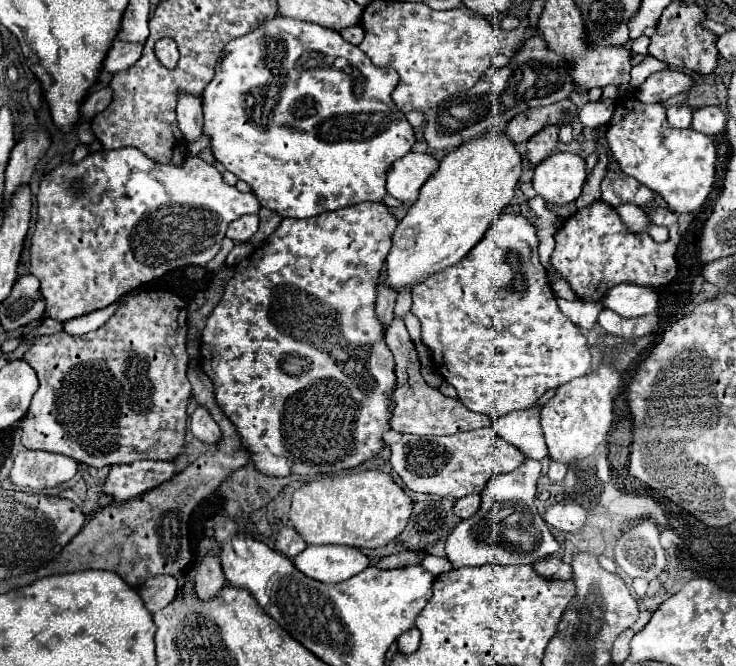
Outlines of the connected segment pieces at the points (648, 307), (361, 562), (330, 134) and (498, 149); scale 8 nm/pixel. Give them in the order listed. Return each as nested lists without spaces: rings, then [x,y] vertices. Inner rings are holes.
[[[618,284],[604,296],[602,306],[622,318],[638,318],[658,308],[658,294],[650,288],[638,288],[636,284]]]
[[[308,546],[294,558],[294,566],[312,580],[336,584],[362,572],[368,566],[368,558],[358,548]]]
[[[278,14],[276,18],[264,22],[256,30],[252,30],[250,34],[246,34],[242,38],[234,38],[224,46],[224,54],[222,54],[220,62],[216,64],[216,74],[214,74],[212,82],[202,92],[202,108],[204,108],[202,134],[210,136],[210,148],[212,148],[214,158],[228,172],[236,174],[240,180],[250,184],[250,188],[252,188],[252,192],[258,198],[262,208],[274,210],[282,218],[310,218],[310,216],[318,216],[322,212],[354,206],[354,204],[360,204],[360,202],[382,202],[382,198],[386,196],[384,186],[386,186],[388,168],[398,158],[406,156],[412,150],[414,142],[416,142],[410,122],[406,120],[404,112],[400,112],[396,108],[396,104],[392,102],[392,92],[394,92],[396,84],[398,84],[398,72],[396,70],[374,66],[370,62],[370,58],[358,46],[352,46],[350,42],[346,42],[340,36],[340,32],[326,30],[324,26],[310,24],[310,22],[300,22],[300,20]],[[268,32],[270,32],[270,70],[268,70],[266,60],[264,60],[266,58]]]
[[[494,130],[472,138],[446,154],[392,236],[392,248],[386,258],[386,282],[394,290],[412,288],[424,276],[432,276],[462,260],[514,198],[520,174],[522,154],[504,132]]]

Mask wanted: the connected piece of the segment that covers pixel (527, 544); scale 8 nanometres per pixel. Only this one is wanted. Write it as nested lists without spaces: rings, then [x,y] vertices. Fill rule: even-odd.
[[[526,458],[516,470],[496,474],[488,480],[480,510],[472,518],[462,520],[446,542],[446,558],[454,568],[480,566],[486,562],[534,564],[560,548],[534,504],[538,476],[540,462]]]

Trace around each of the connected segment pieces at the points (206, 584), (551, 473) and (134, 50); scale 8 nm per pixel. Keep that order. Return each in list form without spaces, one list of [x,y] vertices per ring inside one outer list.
[[[208,552],[202,558],[202,562],[200,562],[198,570],[196,570],[196,578],[194,580],[196,580],[196,592],[198,592],[198,596],[202,600],[216,596],[220,592],[220,588],[224,586],[224,582],[226,582],[224,572],[220,568],[218,556]]]
[[[552,460],[552,462],[550,462],[550,470],[548,470],[548,478],[550,478],[552,482],[560,482],[560,480],[564,480],[566,470],[568,470],[568,466],[566,466],[564,462]]]
[[[114,40],[106,60],[104,60],[104,70],[108,70],[110,74],[122,72],[126,68],[130,68],[132,64],[136,64],[142,56],[144,44],[136,44],[136,42],[122,42],[122,40]]]

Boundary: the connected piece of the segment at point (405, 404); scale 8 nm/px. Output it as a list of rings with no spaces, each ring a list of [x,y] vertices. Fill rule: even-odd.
[[[394,316],[392,324],[388,326],[388,332],[386,332],[386,344],[394,354],[396,378],[398,378],[398,386],[392,394],[394,396],[394,414],[392,414],[392,422],[390,422],[392,430],[396,430],[400,434],[418,434],[418,436],[440,434],[442,436],[442,434],[456,434],[456,432],[476,430],[476,428],[494,424],[488,416],[468,410],[460,400],[444,396],[440,390],[430,388],[424,382],[424,378],[418,370],[418,354],[414,350],[414,342],[410,340],[402,318]]]

